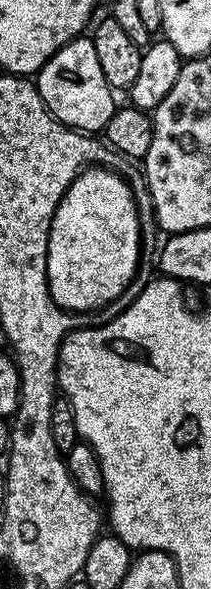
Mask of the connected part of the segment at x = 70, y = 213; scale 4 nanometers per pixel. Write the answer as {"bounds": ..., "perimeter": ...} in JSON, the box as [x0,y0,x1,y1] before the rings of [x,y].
{"bounds":[47,166,141,312],"perimeter":[[[92,166],[83,169],[83,171],[79,173],[78,178],[67,188],[66,194],[62,196],[62,200],[54,212],[50,224],[50,236],[47,239],[47,285],[50,288],[50,296],[59,308],[63,309],[63,311],[70,312],[90,312],[116,303],[115,300],[126,290],[139,266],[139,254],[141,252],[141,226],[139,219],[141,219],[141,214],[138,210],[138,201],[135,199],[134,189],[131,188],[129,183],[122,176],[102,166]]]}

